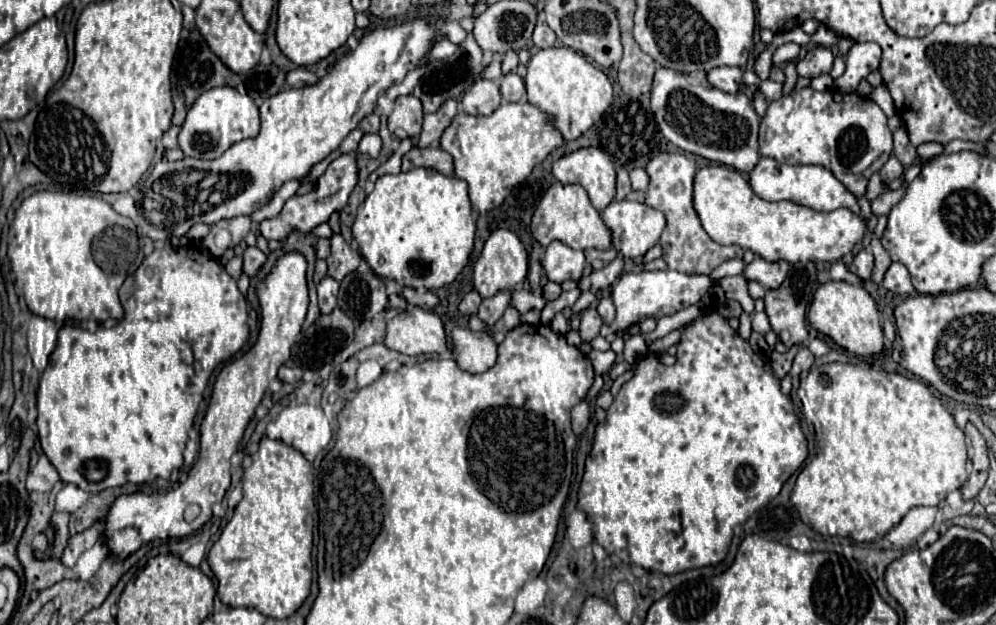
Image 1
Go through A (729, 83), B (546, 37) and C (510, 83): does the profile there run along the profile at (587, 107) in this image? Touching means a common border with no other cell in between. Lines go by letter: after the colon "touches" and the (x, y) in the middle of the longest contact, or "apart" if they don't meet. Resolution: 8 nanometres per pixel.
A: apart
B: touches (547, 48)
C: touches (525, 87)

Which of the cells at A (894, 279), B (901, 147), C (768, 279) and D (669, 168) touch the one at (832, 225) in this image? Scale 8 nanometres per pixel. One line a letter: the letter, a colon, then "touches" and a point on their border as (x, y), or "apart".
A: apart
B: apart
C: touches (773, 260)
D: touches (701, 223)

